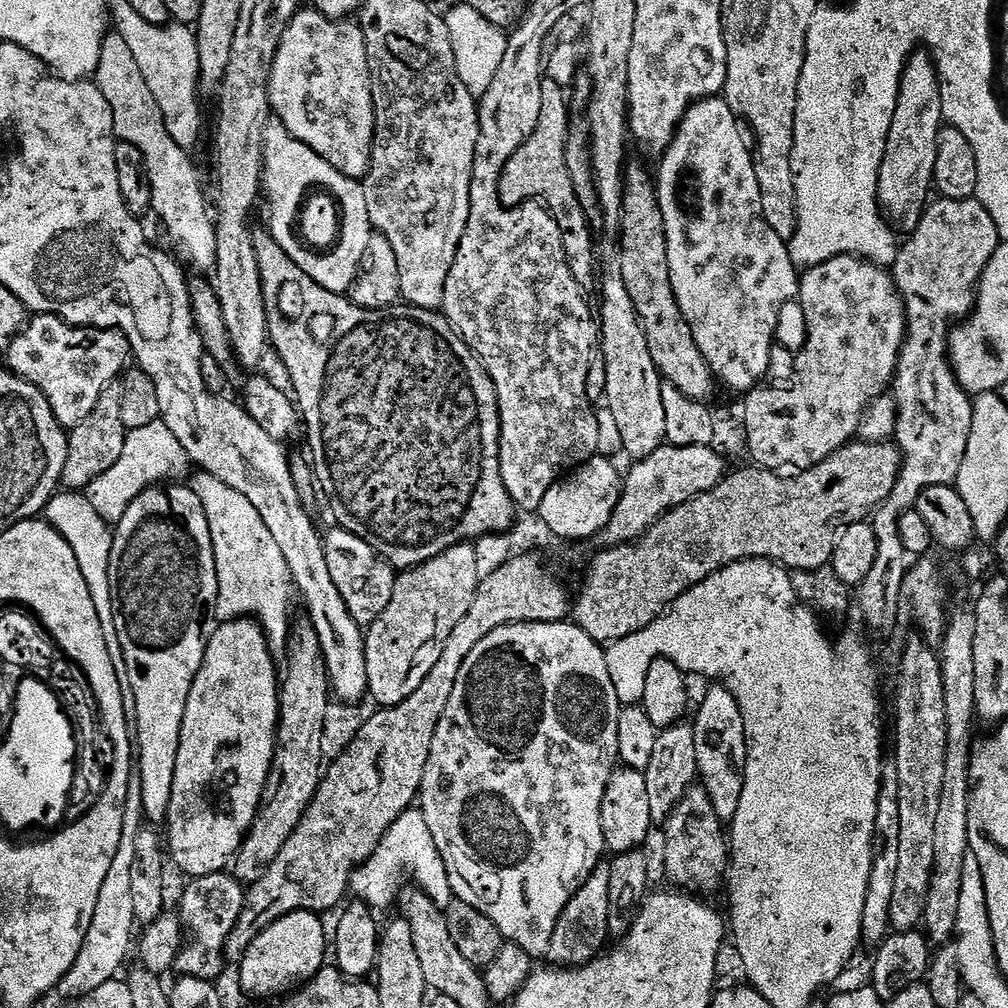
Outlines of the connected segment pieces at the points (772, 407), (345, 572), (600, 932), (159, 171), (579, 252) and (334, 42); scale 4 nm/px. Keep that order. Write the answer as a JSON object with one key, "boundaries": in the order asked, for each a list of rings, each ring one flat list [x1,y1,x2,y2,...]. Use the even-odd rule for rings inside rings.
{"boundaries":[[[835,256,807,269,799,282,798,305,804,311,808,341,797,356,773,355,767,376,742,400,746,408,747,451,759,467,769,470,813,468,849,443,859,433,872,401,893,387,900,348,908,335,904,300,887,267,858,256]],[[332,526,324,540,326,566,330,566,330,578,350,610,350,618,362,626,371,626,376,619,390,606,392,591,396,585,397,573,384,557,368,545,358,534,350,534,345,528]],[[600,863,597,868,592,871,592,877,587,880,583,886,574,894,574,898,570,898,570,902,566,906,566,910,562,910,562,914,558,918,558,926,554,930,554,938,550,942,550,950,547,954,549,961,553,960,556,966,583,966,591,964,605,951,604,943,609,943,610,937,607,928,607,911,609,909,609,885,610,868,607,863]],[[119,34,104,37,100,69,96,72,94,83,102,90,106,102,110,102,117,137,136,146,145,158,148,183,152,187,151,211,157,212,161,222,176,235,189,262,200,271,197,273,211,273,216,266,216,226,213,217,208,217,208,204,204,201,200,176,188,157,191,155,180,148,174,138,170,138,162,110,158,110,158,102,154,102,154,94,150,94,150,86,146,86,146,78,142,78,142,70,138,70,138,62,130,46,126,46]],[[545,78,542,82,542,114,538,114,538,126,534,126,534,134,530,134,530,138,518,146,510,162,506,162,500,179,500,201,507,207,518,208,539,201,536,199,541,196,549,200,544,202,553,209,568,207,555,213,556,221,563,229,566,258,574,278,580,285,589,286,596,280,596,252,592,249,593,229,580,211,568,169,568,138,573,127,574,116,570,111,569,93,558,82]],[[311,6,297,12,280,42,280,50,272,67,272,78,268,83,268,97,279,123,286,126,294,140,310,146,342,174,353,180,363,181,372,166,372,140,376,137,376,101,374,69,368,58,364,29,359,23,332,20]]]}

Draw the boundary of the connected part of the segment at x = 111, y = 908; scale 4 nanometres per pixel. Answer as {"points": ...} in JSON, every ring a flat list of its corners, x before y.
{"points":[[132,778,126,784,128,798,122,806,122,842,118,844,118,852,107,865,107,876,103,880,102,890,99,891,99,900,95,906,94,918,91,920,90,930,87,932,86,942,76,964,73,968,75,973,91,972,82,977,73,975,71,980,80,990,96,988,110,980,115,979,119,972,126,954,130,948,132,932,136,927,137,919,134,912,134,896,132,894,132,869,136,859,136,838,145,823,144,803,142,802,142,782,139,778]]}

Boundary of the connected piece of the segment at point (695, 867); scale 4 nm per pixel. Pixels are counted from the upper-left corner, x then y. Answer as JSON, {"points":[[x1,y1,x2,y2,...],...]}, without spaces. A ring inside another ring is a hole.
{"points":[[702,786,689,788,666,821,668,841,664,844,664,872,669,885,692,894,704,894,723,885,730,868,730,844,724,841,724,828,712,799]]}

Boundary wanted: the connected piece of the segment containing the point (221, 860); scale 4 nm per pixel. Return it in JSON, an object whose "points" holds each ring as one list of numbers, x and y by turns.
{"points":[[255,619,229,620,221,625,220,629,217,627,208,636,204,662,192,683,190,698,186,702,174,770,172,802,168,807,166,821,166,848,171,863,176,863,188,878,209,876,229,867,261,810,266,796,264,787,268,784,268,775,273,775,274,761,277,759,282,684,278,678,276,681,273,649,264,629]]}

